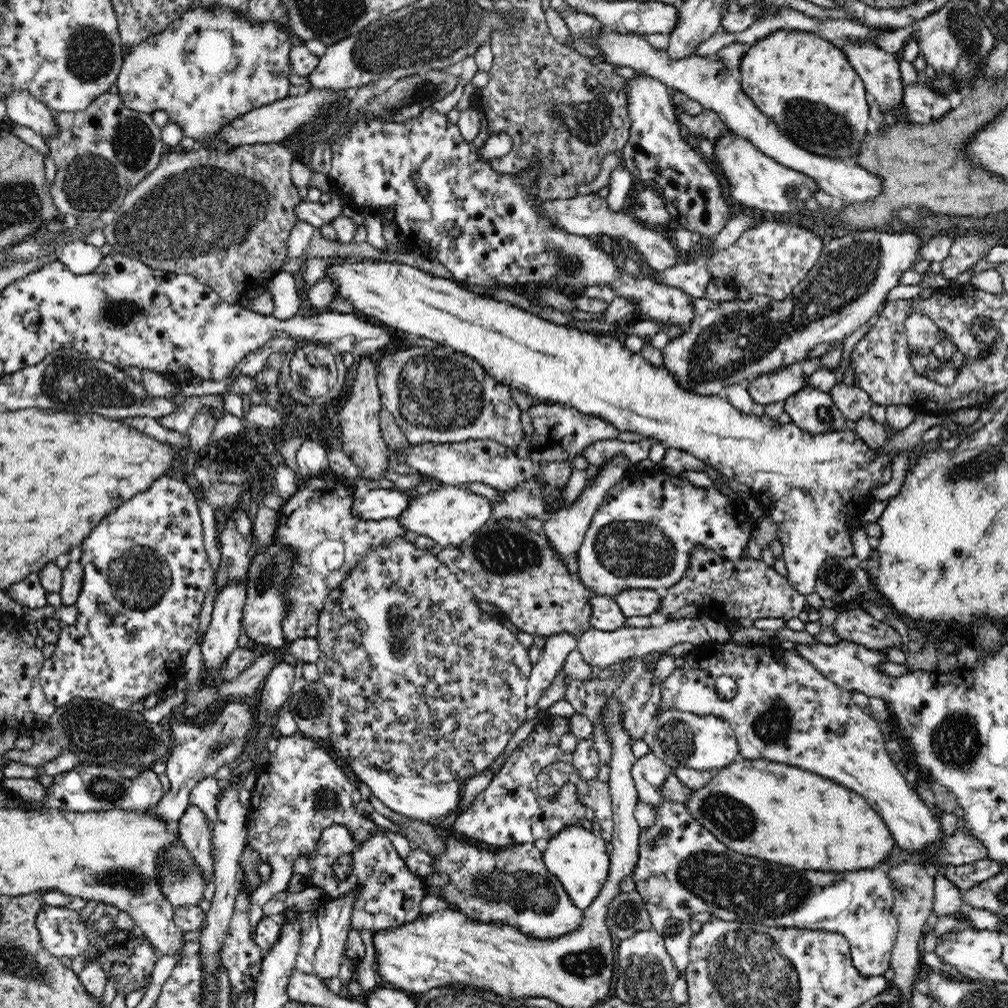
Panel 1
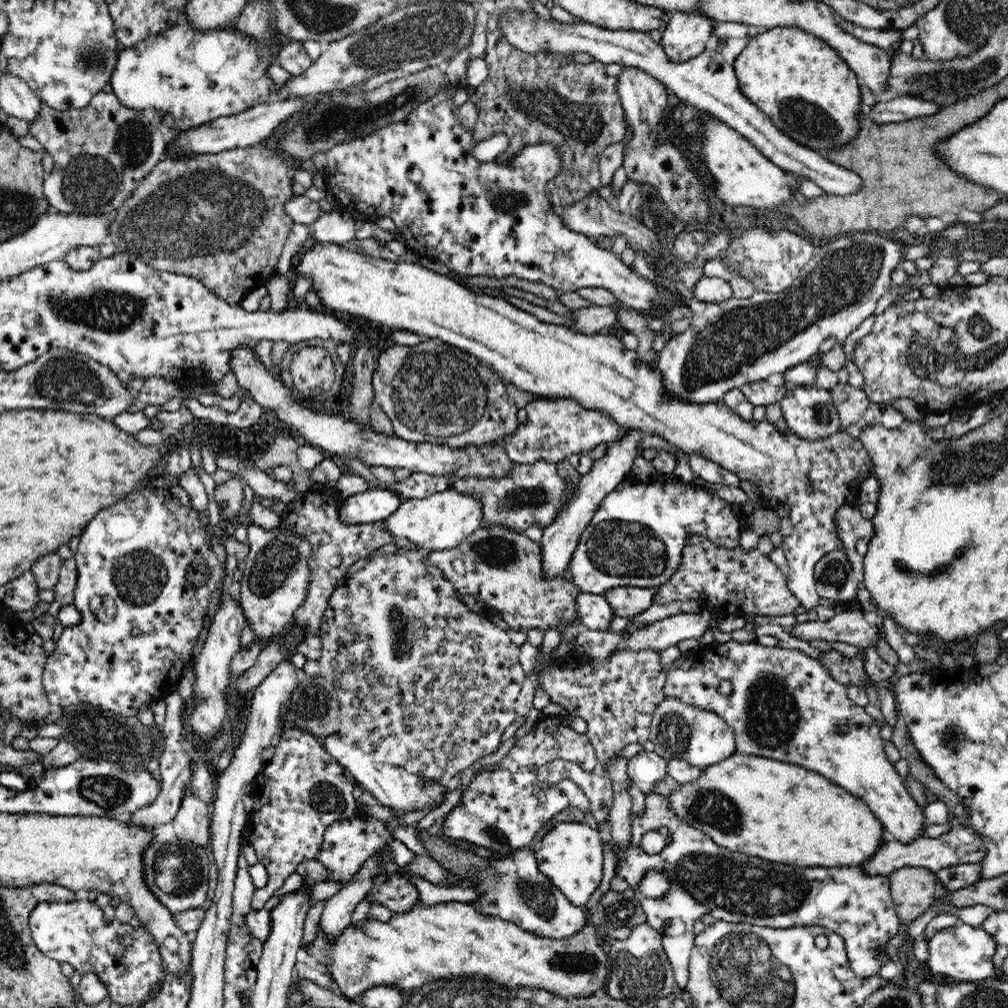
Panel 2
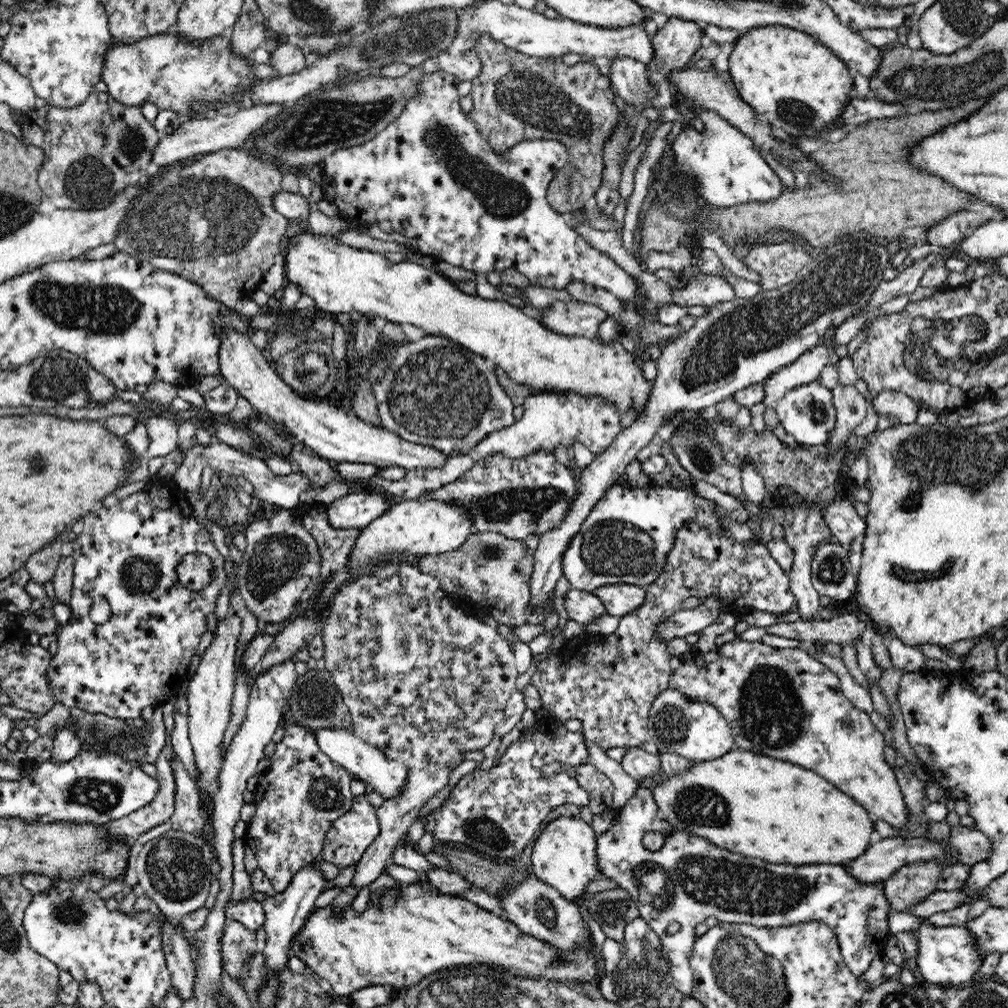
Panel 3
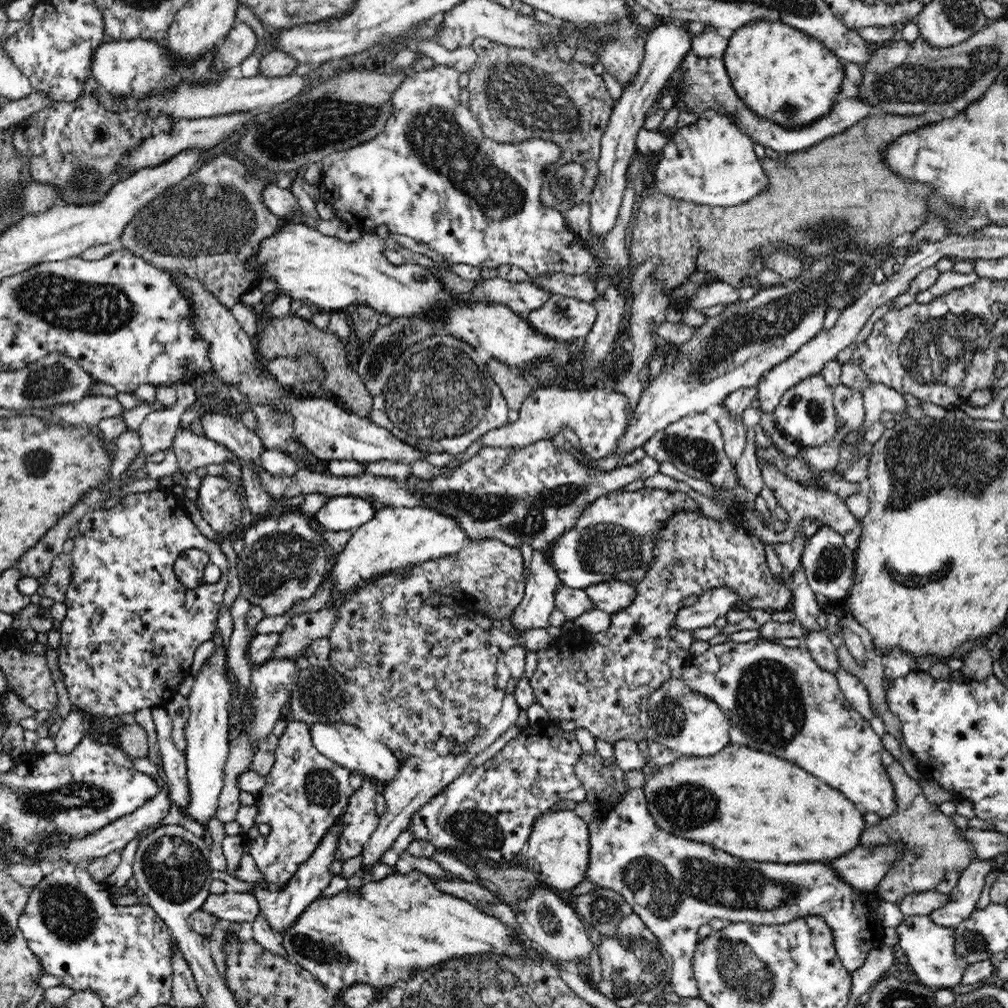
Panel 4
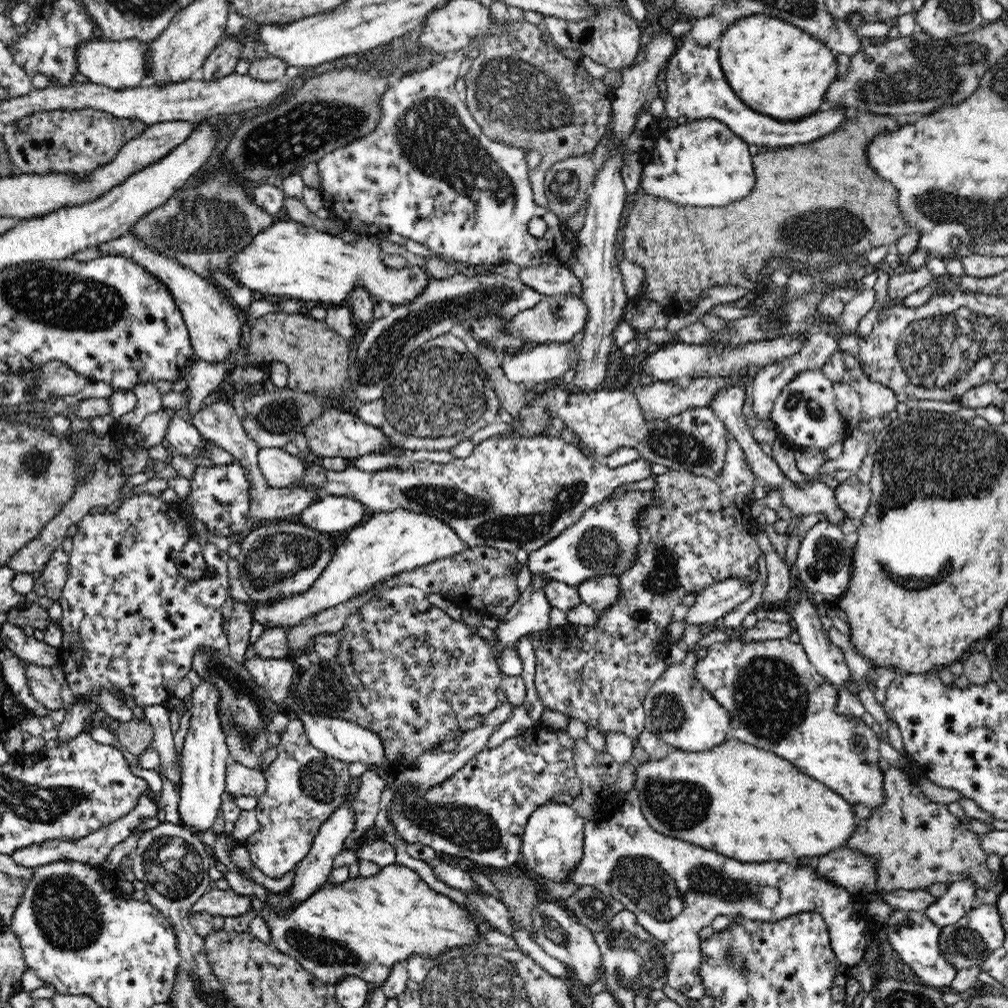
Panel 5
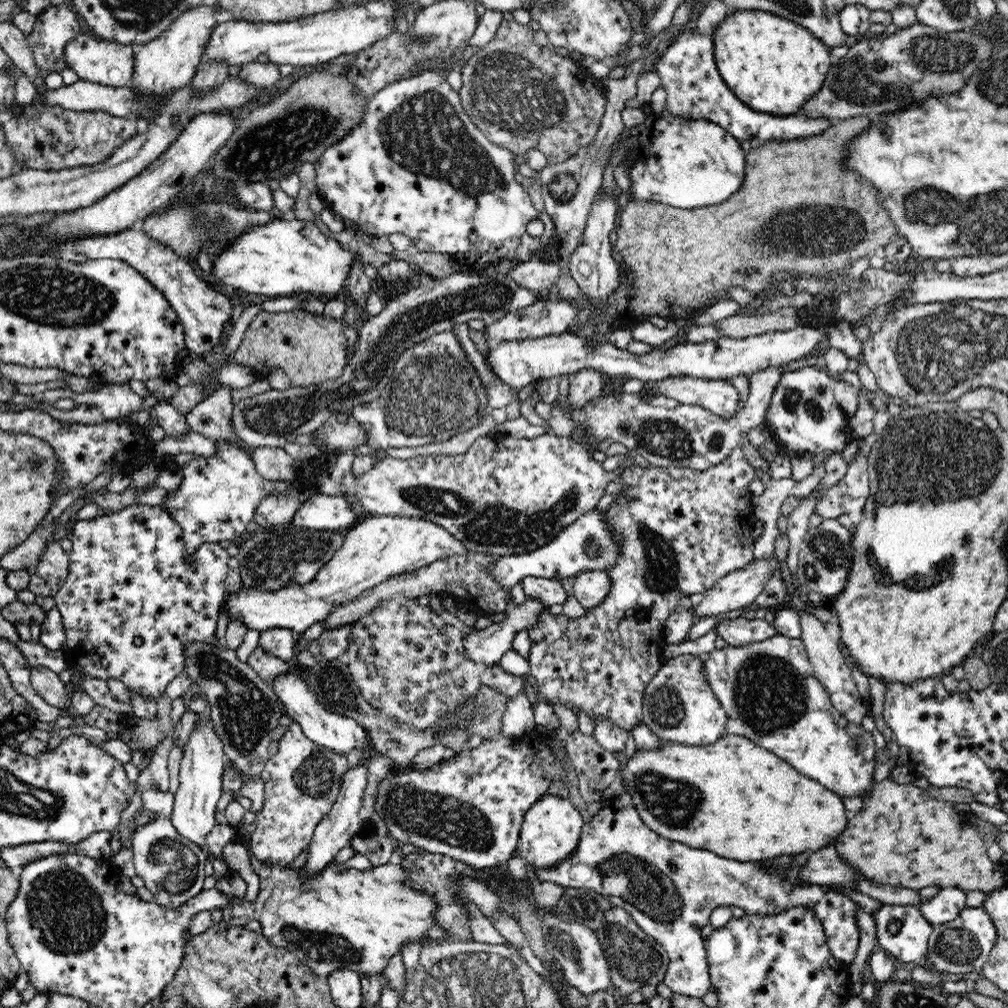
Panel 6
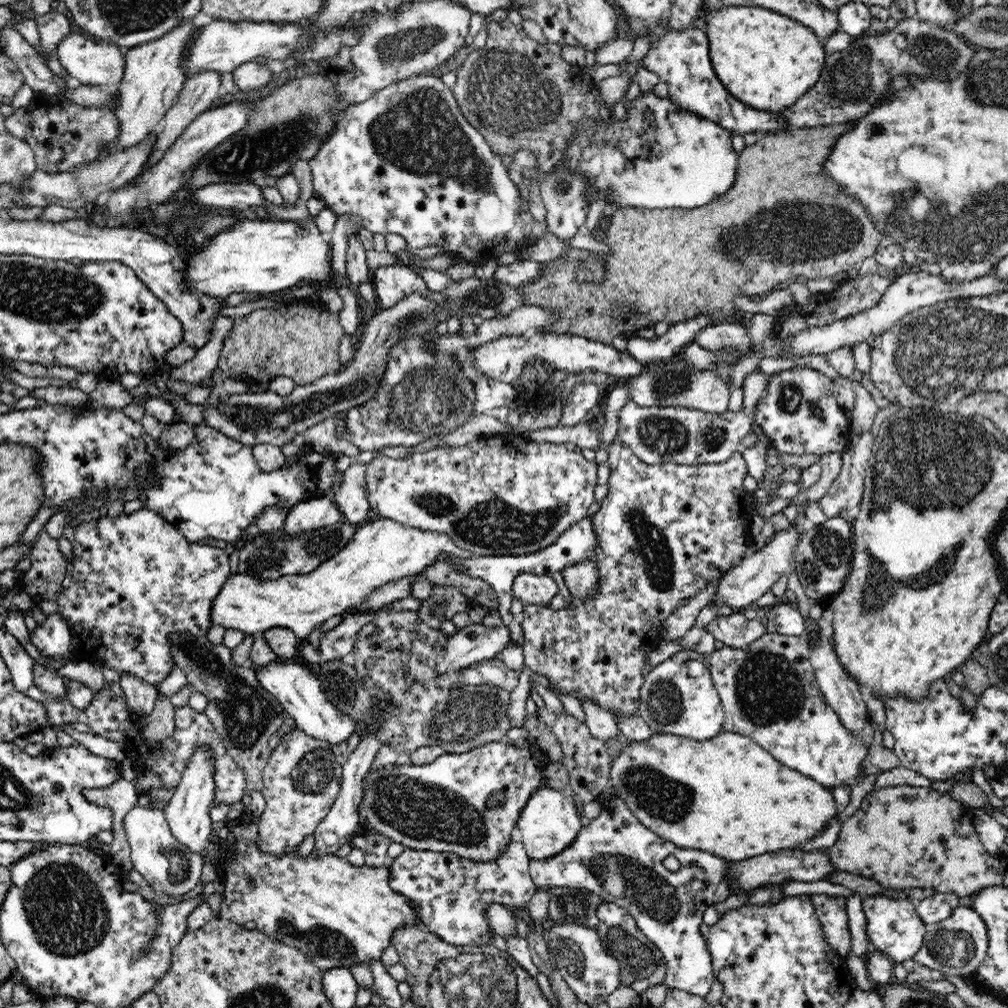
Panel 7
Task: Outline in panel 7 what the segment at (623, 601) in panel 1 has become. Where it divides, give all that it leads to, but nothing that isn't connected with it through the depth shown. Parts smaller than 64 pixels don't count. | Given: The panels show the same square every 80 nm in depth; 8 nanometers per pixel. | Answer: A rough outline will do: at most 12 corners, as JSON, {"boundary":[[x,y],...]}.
{"boundary":[[580,561],[561,572],[566,588],[585,599],[597,591],[594,561]]}

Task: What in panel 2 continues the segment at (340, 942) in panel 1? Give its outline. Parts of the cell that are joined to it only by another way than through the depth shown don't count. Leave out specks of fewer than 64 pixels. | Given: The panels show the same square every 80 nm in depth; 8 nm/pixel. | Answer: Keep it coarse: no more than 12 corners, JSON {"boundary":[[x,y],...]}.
{"boundary":[[372,855],[336,894],[325,901],[319,926],[337,937],[380,874]]}

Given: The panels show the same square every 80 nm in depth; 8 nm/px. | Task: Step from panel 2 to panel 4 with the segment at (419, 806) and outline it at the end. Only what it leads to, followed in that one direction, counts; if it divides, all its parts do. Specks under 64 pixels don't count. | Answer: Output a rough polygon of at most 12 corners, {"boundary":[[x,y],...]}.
{"boundary":[[352,724],[310,726],[329,760],[386,786],[401,763]]}

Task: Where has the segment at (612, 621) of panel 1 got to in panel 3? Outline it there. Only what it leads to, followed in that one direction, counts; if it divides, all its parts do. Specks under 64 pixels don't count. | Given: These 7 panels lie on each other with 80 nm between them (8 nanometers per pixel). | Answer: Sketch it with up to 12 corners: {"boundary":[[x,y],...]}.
{"boundary":[[592,592],[564,596],[570,619],[586,626],[606,614]]}

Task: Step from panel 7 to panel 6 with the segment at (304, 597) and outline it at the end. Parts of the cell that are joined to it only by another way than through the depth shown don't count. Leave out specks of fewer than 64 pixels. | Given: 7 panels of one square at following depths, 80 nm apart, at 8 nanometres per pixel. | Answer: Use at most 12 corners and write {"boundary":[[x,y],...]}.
{"boundary":[[367,515],[309,583],[242,584],[229,620],[304,633],[392,576],[467,551],[418,517]]}

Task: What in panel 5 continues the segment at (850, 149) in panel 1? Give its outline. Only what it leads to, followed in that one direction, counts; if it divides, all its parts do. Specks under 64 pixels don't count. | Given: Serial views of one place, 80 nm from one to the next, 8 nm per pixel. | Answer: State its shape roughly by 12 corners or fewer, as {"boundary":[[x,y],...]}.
{"boundary":[[745,16],[716,45],[735,93],[780,121],[816,112],[841,71],[821,40]]}

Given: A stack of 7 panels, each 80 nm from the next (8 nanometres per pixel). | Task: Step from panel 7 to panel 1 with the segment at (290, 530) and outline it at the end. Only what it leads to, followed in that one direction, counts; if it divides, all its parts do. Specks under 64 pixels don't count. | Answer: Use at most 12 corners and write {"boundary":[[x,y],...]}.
{"boundary":[[383,488],[355,496],[352,512],[364,520],[398,518],[408,491]]}

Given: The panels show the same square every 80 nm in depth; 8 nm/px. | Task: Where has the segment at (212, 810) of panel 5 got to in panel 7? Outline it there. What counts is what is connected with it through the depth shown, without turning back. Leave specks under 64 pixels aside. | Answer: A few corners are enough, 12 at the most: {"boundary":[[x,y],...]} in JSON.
{"boundary":[[199,747],[163,810],[192,858],[211,836],[214,755]]}

